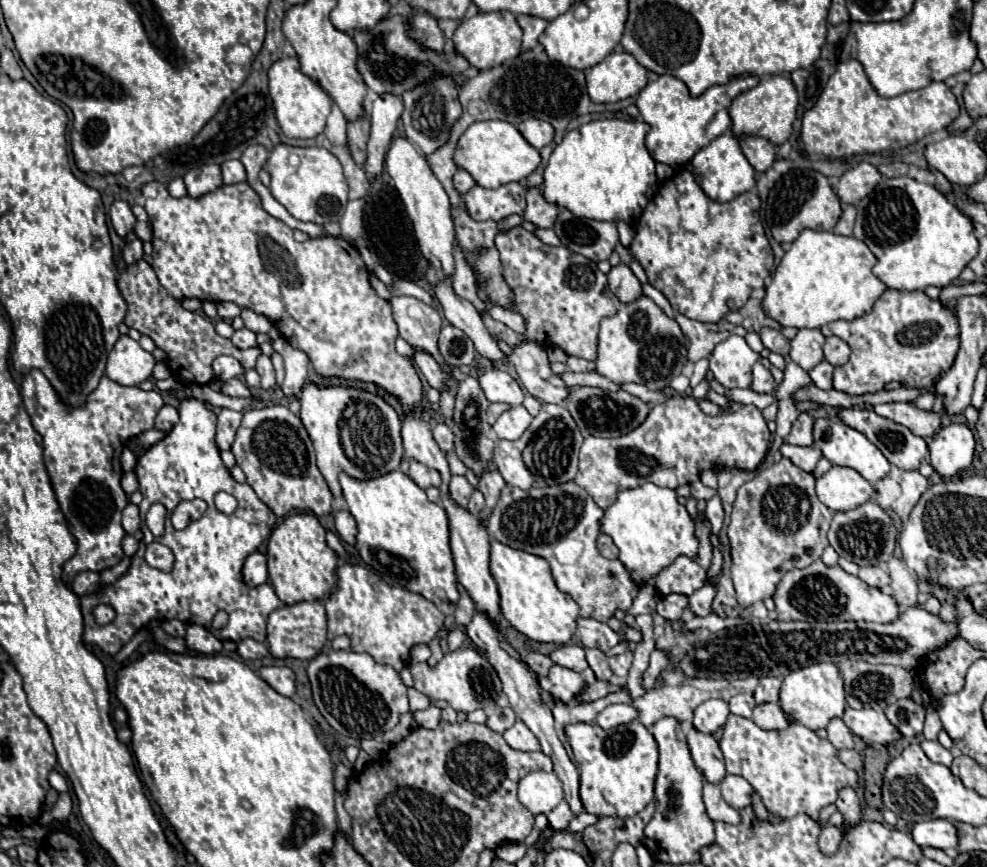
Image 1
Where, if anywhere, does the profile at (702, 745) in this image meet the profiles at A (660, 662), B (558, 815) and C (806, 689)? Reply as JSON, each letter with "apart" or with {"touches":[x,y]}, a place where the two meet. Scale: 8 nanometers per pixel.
{"A":"apart","B":"apart","C":"apart"}

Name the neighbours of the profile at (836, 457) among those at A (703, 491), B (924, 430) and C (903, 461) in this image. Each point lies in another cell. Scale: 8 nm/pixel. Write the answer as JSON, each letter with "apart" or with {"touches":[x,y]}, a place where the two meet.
{"A":"apart","B":"apart","C":{"touches":[865,437]}}

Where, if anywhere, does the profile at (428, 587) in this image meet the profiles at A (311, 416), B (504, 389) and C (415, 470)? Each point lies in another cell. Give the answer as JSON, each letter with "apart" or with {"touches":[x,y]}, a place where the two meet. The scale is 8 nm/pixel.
{"A":{"touches":[359,479]},"B":"apart","C":{"touches":[415,482]}}

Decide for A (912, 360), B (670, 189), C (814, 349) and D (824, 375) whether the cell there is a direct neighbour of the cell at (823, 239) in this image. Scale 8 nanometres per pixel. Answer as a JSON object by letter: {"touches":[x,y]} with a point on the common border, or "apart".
{"A":{"touches":[856,317]},"B":{"touches":[769,278]},"C":{"touches":[809,328]},"D":"apart"}

